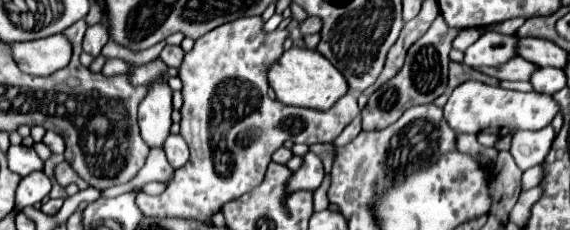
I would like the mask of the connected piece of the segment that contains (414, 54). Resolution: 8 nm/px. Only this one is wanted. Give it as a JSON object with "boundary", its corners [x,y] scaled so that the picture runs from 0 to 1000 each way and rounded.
{"boundary":[[[765,78],[754,130],[719,200],[712,235],[712,270],[705,304],[677,365],[670,365],[646,435],[642,470],[635,478],[635,557],[639,565],[660,565],[660,557],[677,557],[688,530],[695,530],[709,478],[730,452],[754,452],[761,443],[772,409],[782,391],[786,357],[786,235],[793,217],[793,174],[807,148],[807,130],[789,122],[779,78]]]}

